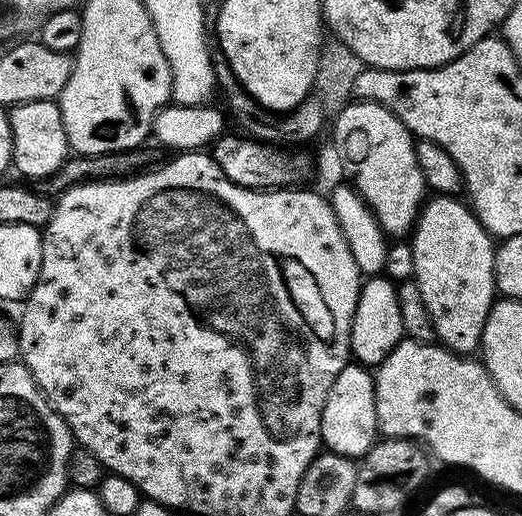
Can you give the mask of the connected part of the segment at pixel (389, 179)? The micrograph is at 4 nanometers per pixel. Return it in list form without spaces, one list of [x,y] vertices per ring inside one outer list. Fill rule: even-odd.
[[[361,100],[345,105],[333,120],[332,128],[338,158],[351,178],[347,179],[376,216],[383,234],[409,235],[428,194],[426,178],[416,160],[415,135],[388,108]]]

